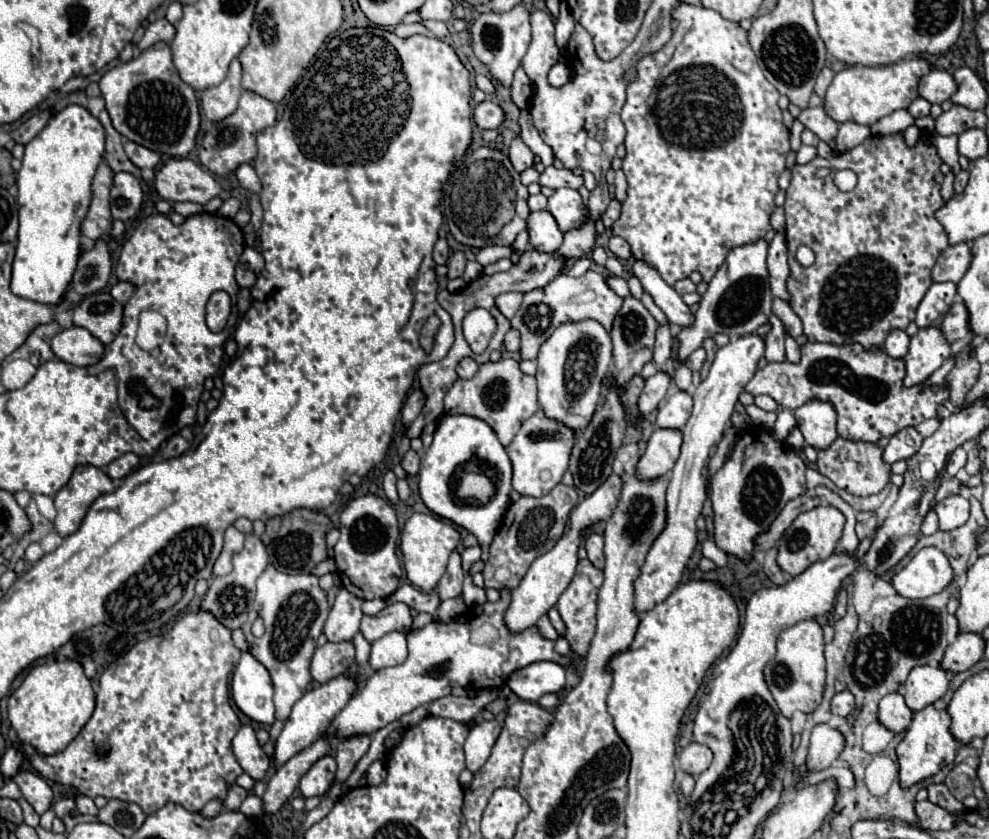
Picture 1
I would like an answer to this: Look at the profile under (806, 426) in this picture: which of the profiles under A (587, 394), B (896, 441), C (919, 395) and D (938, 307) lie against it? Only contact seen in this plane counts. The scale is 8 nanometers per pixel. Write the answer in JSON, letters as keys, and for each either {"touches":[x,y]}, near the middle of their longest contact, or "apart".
{"A":"apart","B":"apart","C":{"touches":[825,402]},"D":"apart"}

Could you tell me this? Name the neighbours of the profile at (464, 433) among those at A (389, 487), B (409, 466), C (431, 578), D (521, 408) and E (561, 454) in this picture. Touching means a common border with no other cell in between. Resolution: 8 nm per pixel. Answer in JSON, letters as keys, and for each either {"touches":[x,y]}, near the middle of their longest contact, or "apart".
{"A":"apart","B":{"touches":[419,465]},"C":{"touches":[443,518]},"D":{"touches":[481,420]},"E":{"touches":[511,466]}}

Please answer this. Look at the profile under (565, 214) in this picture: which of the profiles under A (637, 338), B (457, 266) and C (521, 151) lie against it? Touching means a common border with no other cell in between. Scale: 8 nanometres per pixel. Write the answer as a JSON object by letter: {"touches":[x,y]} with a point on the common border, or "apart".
{"A":"apart","B":"apart","C":"apart"}

